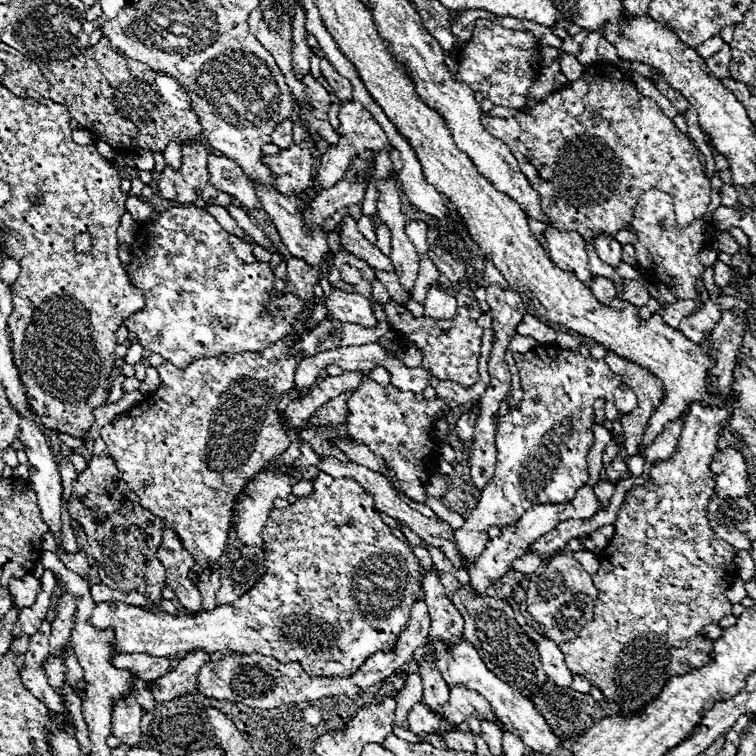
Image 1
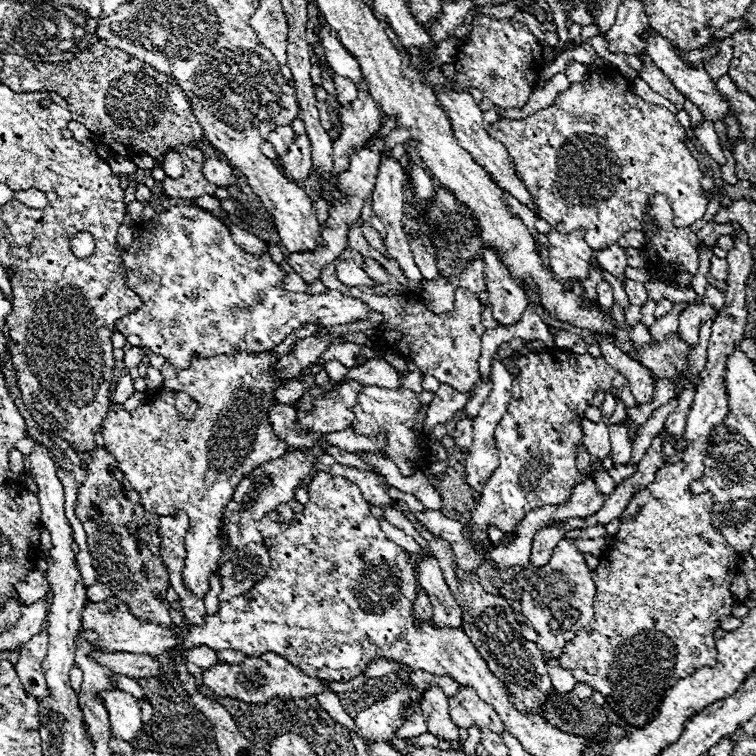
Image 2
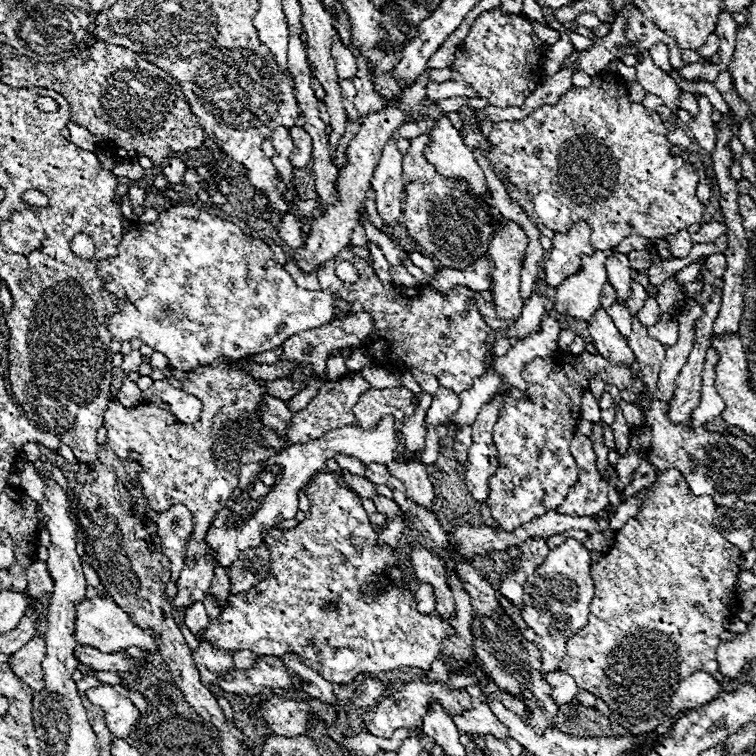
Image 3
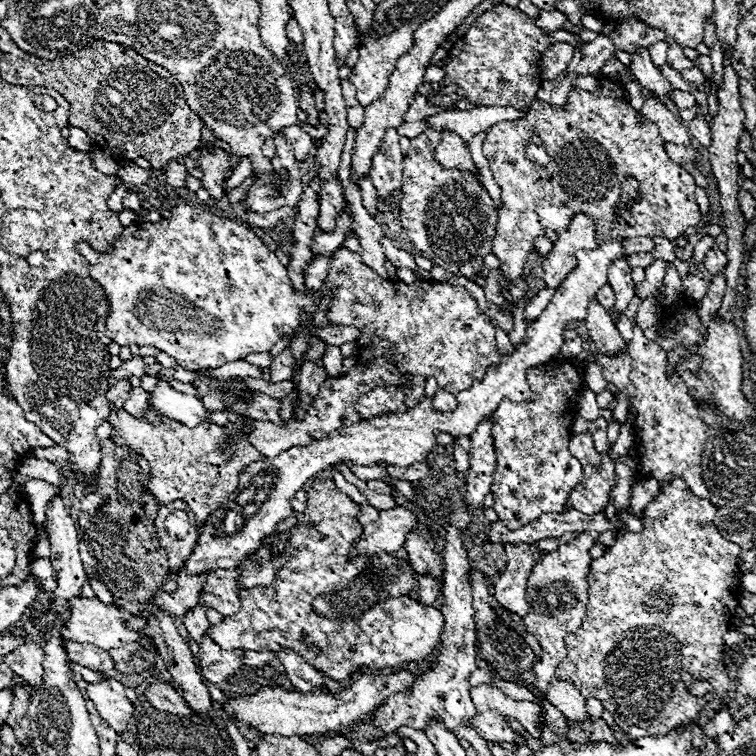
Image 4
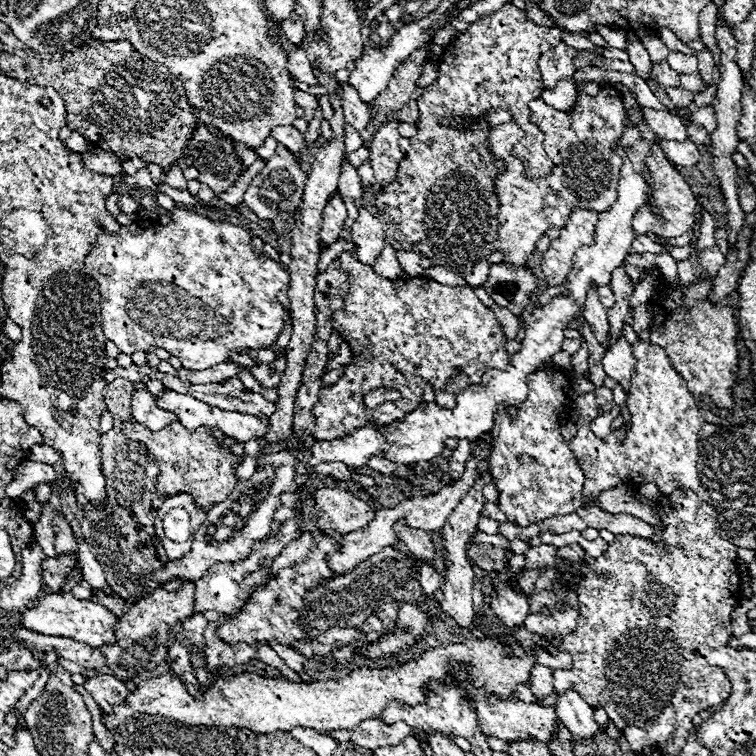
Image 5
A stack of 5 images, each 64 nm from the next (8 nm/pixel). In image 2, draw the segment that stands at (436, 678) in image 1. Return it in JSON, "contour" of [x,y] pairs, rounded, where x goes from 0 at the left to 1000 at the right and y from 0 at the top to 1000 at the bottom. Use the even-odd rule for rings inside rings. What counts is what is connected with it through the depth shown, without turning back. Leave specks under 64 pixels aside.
{"contour":[[[579,905],[566,907],[556,934],[558,934],[561,944],[566,947],[566,968],[571,968],[579,979],[601,981],[601,987],[603,987],[606,984],[606,960],[595,952],[590,915]]]}

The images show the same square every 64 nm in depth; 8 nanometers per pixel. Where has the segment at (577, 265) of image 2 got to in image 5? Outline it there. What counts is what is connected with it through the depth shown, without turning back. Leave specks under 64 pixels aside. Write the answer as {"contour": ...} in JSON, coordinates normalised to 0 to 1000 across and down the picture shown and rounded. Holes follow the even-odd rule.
{"contour":[[[759,278],[751,296],[741,304],[741,315],[730,317],[717,339],[717,360],[725,378],[741,378],[759,352],[759,333],[775,323],[786,323],[786,302],[791,283],[780,278]]]}

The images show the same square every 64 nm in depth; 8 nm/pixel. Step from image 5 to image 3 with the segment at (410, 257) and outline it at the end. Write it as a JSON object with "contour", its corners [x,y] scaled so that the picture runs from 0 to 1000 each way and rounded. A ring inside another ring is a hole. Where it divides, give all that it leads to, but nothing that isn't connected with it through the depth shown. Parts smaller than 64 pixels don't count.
{"contour":[[[479,294],[479,299],[481,299],[481,304],[484,304],[484,315],[487,315],[489,320],[495,320],[495,323],[505,331],[508,341],[511,341],[519,352],[529,352],[534,333],[526,331],[526,325],[521,325],[521,320],[519,320],[508,307],[497,304],[489,294]]]}

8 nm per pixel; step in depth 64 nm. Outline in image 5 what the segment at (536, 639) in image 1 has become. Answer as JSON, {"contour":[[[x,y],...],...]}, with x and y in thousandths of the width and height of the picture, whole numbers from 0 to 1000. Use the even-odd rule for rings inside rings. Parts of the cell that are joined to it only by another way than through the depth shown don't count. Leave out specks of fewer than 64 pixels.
{"contour":[[[749,913],[738,918],[733,929],[733,939],[746,955],[746,960],[765,979],[780,976],[791,966],[791,958],[786,955],[786,939],[759,913]]]}

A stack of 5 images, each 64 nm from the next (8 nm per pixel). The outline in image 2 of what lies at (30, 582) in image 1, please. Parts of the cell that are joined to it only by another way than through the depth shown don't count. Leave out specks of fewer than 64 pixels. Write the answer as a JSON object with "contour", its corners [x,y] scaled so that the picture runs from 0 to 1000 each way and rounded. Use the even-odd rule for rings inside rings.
{"contour":[[[48,751],[40,754],[40,759],[34,762],[34,770],[24,770],[21,775],[21,791],[29,799],[42,799],[50,796],[53,791],[58,791],[66,783],[66,775],[61,770],[61,759],[50,757]]]}

